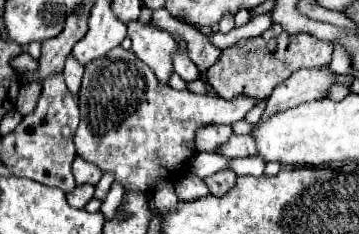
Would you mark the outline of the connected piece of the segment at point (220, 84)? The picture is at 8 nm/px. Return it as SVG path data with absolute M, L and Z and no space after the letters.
M272 24L264 34L256 38L248 38L238 42L236 46L222 50L220 60L208 68L206 78L208 84L220 98L236 98L236 96L250 96L250 98L268 98L272 90L282 84L290 74L300 68L324 68L330 64L334 46L312 38L310 34L286 34L282 26Z

